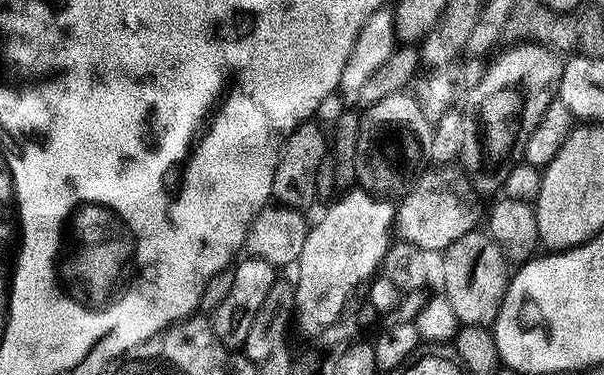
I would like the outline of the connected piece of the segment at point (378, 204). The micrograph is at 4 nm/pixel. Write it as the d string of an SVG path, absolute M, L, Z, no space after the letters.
M353 189L316 224L308 227L308 236L294 267L296 327L300 326L308 335L320 335L327 327L337 326L352 290L359 283L367 284L381 270L384 254L390 246L390 228L395 218L395 206L389 200Z

